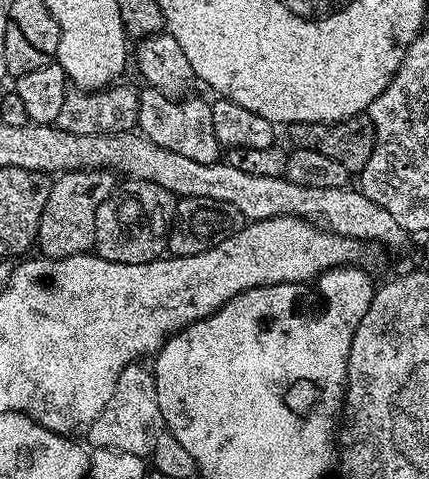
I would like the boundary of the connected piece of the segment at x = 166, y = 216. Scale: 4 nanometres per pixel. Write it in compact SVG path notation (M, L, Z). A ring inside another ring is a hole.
M124 180L112 191L109 199L97 207L94 252L106 261L126 265L158 261L167 249L167 231L171 228L176 200L157 183Z

